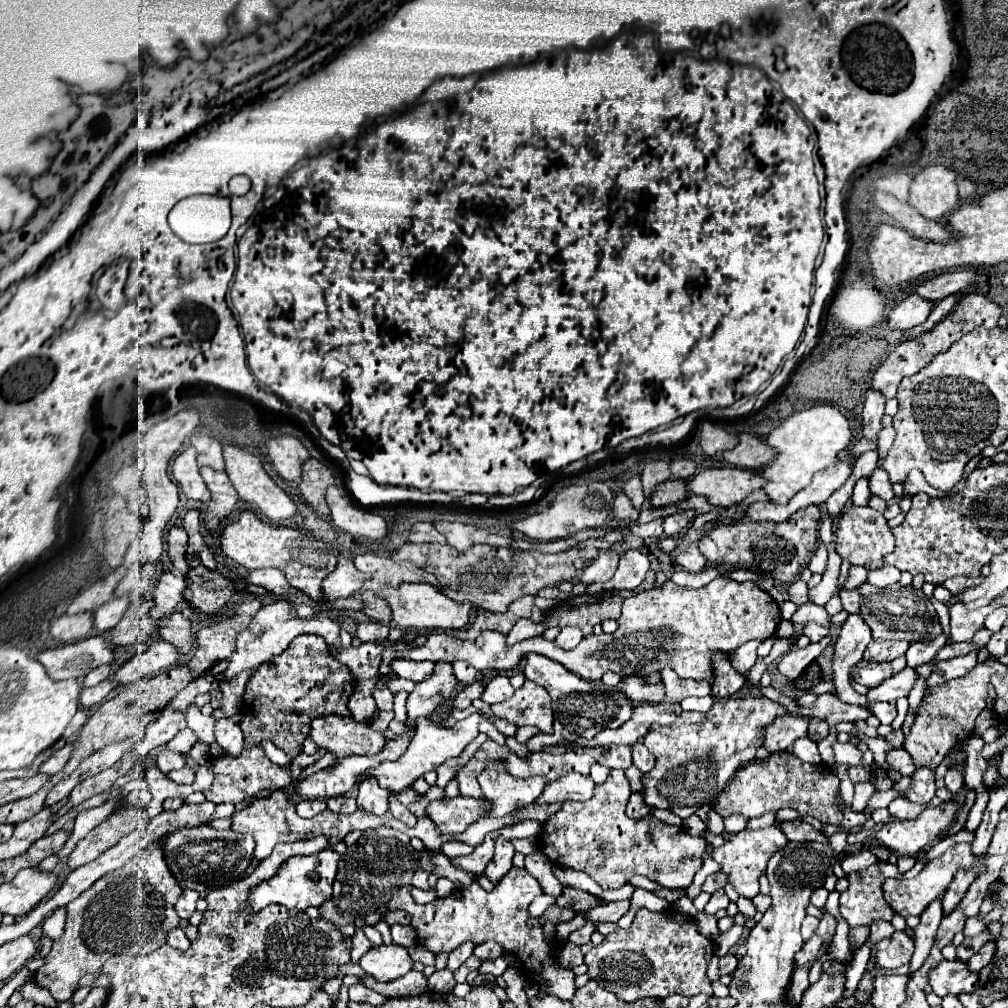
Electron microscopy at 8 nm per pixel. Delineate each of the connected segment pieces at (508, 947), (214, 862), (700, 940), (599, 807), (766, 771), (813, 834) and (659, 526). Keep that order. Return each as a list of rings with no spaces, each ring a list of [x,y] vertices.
[[[513,867],[495,887],[495,891],[487,893],[477,881],[473,881],[469,887],[457,889],[449,897],[437,897],[435,901],[427,905],[419,905],[411,897],[411,887],[401,887],[391,901],[387,903],[389,909],[401,909],[411,915],[411,925],[417,931],[417,941],[429,949],[431,953],[451,953],[461,943],[471,941],[473,945],[479,945],[487,939],[497,941],[507,953],[515,955],[519,963],[523,963],[521,971],[529,979],[539,979],[539,987],[545,989],[547,995],[555,995],[559,999],[571,999],[575,995],[575,973],[572,970],[559,968],[557,961],[557,947],[547,941],[545,937],[545,923],[565,923],[575,917],[571,909],[549,909],[543,919],[531,919],[527,915],[527,907],[535,893],[543,893],[539,882],[529,875],[525,869]]]
[[[209,825],[193,829],[177,829],[163,837],[163,853],[169,871],[181,883],[183,889],[195,889],[201,895],[207,895],[213,889],[219,889],[245,875],[253,859],[255,841],[251,835],[241,835],[235,831],[217,831]]]
[[[667,907],[661,913],[639,909],[629,929],[609,933],[601,945],[593,947],[585,955],[585,965],[589,967],[591,979],[625,1001],[645,997],[663,999],[675,993],[687,997],[697,993],[713,995],[711,981],[707,977],[713,947],[713,941],[697,931],[695,919],[679,913],[675,907]]]
[[[611,769],[607,781],[595,785],[589,801],[565,801],[543,825],[539,839],[545,845],[545,855],[559,867],[585,871],[603,889],[623,887],[633,875],[643,875],[663,887],[689,887],[693,875],[703,867],[701,853],[705,851],[705,841],[689,835],[679,825],[661,823],[653,815],[639,821],[627,817],[625,797],[629,795],[625,771]]]
[[[783,751],[783,753],[771,753],[765,761],[751,761],[747,767],[739,769],[735,773],[735,777],[731,779],[731,783],[725,787],[725,791],[719,795],[717,803],[715,803],[715,811],[721,817],[739,813],[745,817],[761,817],[767,811],[779,811],[779,809],[795,809],[799,811],[799,815],[811,815],[815,819],[819,819],[821,823],[831,823],[831,825],[839,825],[843,821],[843,811],[837,803],[837,799],[841,797],[839,791],[839,777],[823,763],[819,765],[811,765],[811,763],[803,763],[799,761],[793,753]]]
[[[785,821],[781,823],[781,831],[791,839],[791,841],[817,841],[817,843],[823,843],[823,845],[829,845],[829,839],[817,831],[813,825],[805,823],[805,821]]]
[[[651,521],[651,523],[631,523],[631,533],[639,535],[641,539],[661,539],[663,537],[663,521]]]

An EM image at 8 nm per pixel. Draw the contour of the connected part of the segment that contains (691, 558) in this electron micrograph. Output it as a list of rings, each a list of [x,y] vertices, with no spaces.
[[[693,543],[693,545],[689,545],[683,553],[679,553],[677,557],[675,557],[675,561],[685,569],[685,571],[693,571],[693,573],[699,573],[699,571],[703,571],[705,567],[707,567],[707,559],[703,559],[703,555],[701,555],[701,551],[699,551],[699,547]]]

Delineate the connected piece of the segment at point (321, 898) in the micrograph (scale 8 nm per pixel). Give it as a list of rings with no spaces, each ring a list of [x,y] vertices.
[[[323,849],[315,855],[307,855],[307,857],[291,857],[287,863],[283,863],[283,867],[279,869],[279,873],[263,883],[259,883],[251,895],[249,895],[249,903],[253,911],[263,909],[269,903],[279,903],[285,905],[287,909],[301,909],[305,911],[309,905],[321,907],[325,901],[331,899],[331,887],[337,875],[337,863],[339,863],[341,855],[333,849]]]

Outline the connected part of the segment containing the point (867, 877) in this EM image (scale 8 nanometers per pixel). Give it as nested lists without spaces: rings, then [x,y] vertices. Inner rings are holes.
[[[923,855],[917,857],[916,863],[913,868],[905,873],[900,873],[897,865],[889,862],[877,861],[875,865],[867,867],[867,869],[861,869],[857,873],[851,873],[847,875],[849,879],[849,887],[847,891],[841,893],[841,901],[839,901],[839,913],[841,917],[849,923],[849,927],[869,927],[873,921],[877,919],[883,919],[883,921],[891,921],[895,911],[891,911],[891,905],[885,903],[885,897],[883,897],[883,881],[886,878],[897,878],[897,879],[911,879],[919,874],[919,861],[923,861]]]

